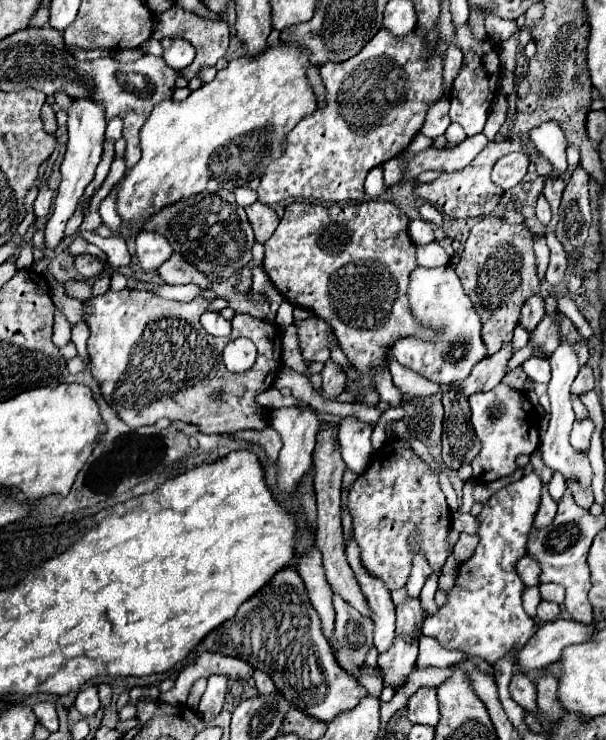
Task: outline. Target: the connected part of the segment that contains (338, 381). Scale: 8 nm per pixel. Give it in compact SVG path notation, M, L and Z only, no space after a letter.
M332 358L326 360L324 364L324 370L322 370L322 388L324 388L324 398L326 400L332 400L336 398L338 394L342 394L344 386L346 386L346 374L342 370L340 364L336 364Z

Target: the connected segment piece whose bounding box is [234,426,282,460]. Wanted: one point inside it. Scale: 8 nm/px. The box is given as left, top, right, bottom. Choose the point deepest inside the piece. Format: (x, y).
(268, 438)

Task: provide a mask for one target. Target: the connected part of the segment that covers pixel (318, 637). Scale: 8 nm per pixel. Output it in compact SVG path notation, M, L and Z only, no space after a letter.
M296 568L276 574L256 596L246 600L232 620L226 620L212 636L204 638L198 652L222 652L248 662L252 668L268 672L276 688L292 700L294 708L330 722L336 714L352 710L368 692L348 676L334 658L328 640L322 636L320 618L312 608L304 582Z

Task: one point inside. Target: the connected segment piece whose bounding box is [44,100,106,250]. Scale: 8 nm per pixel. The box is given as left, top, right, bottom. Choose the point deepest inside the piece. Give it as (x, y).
(86, 123)

